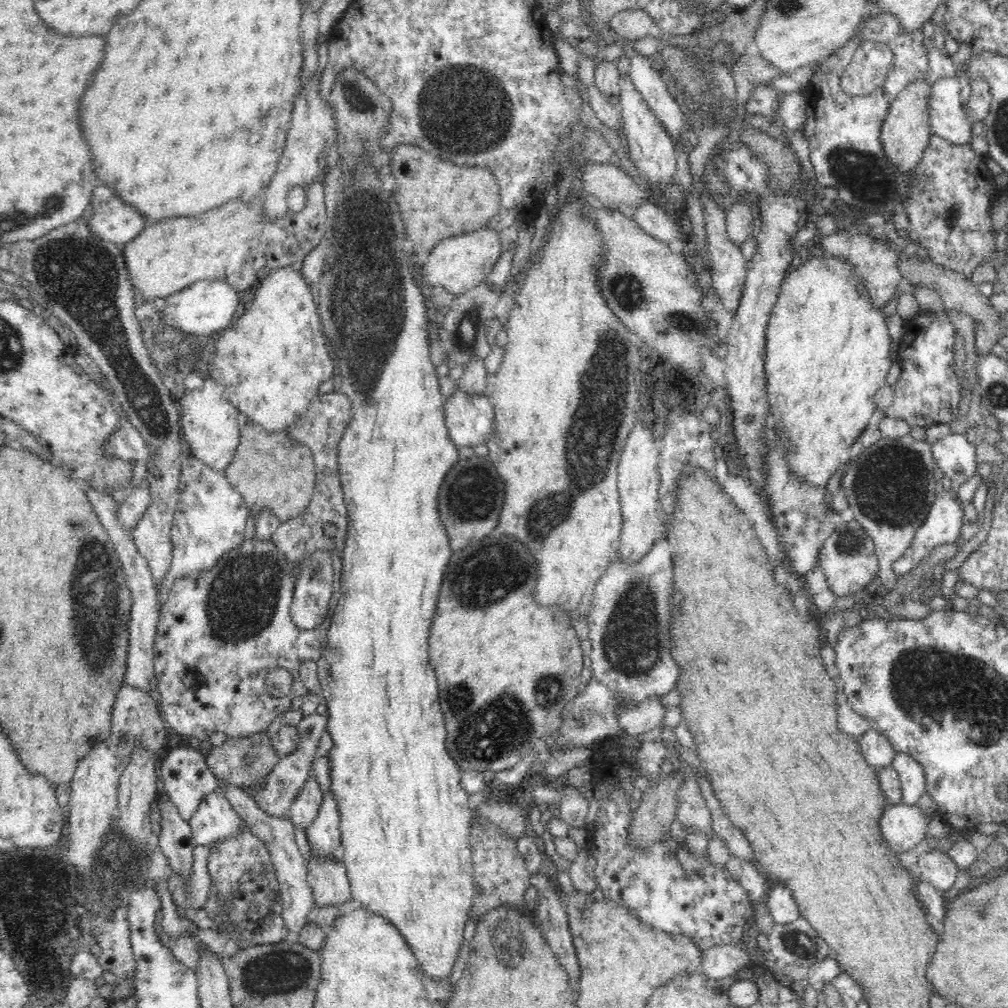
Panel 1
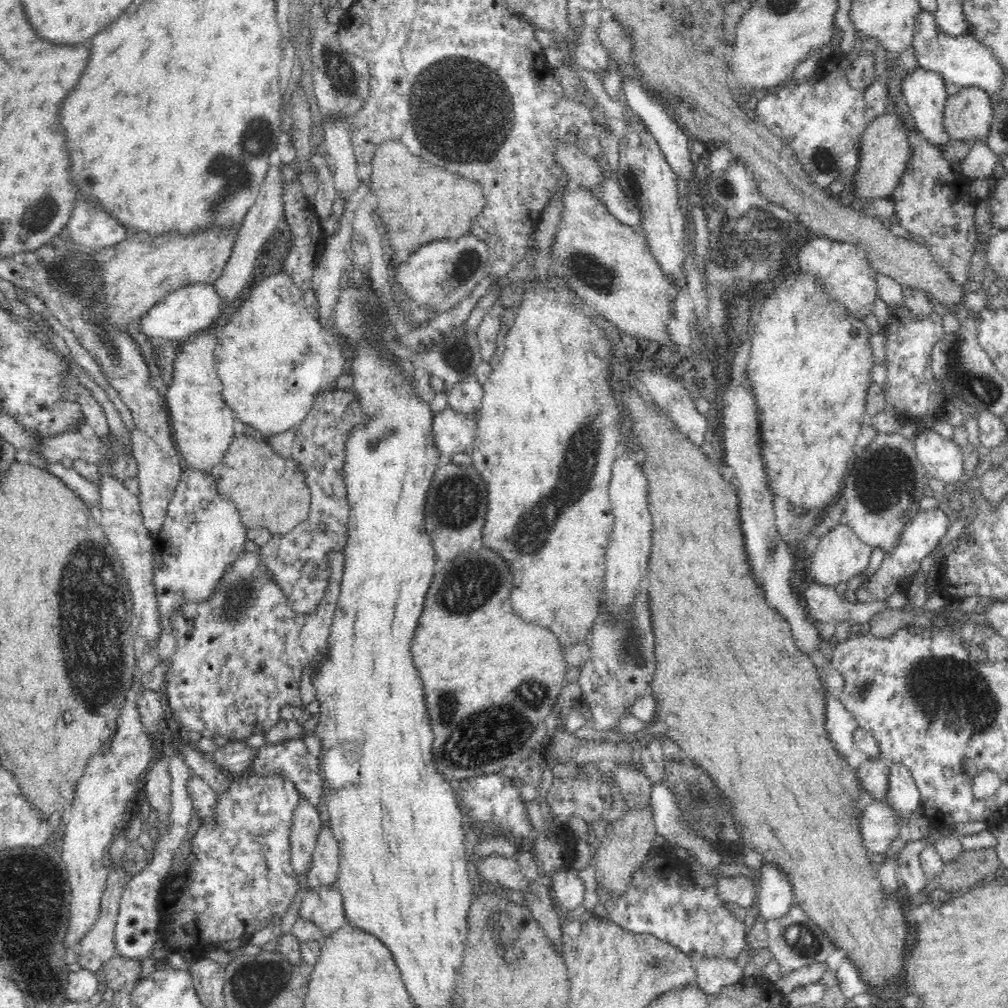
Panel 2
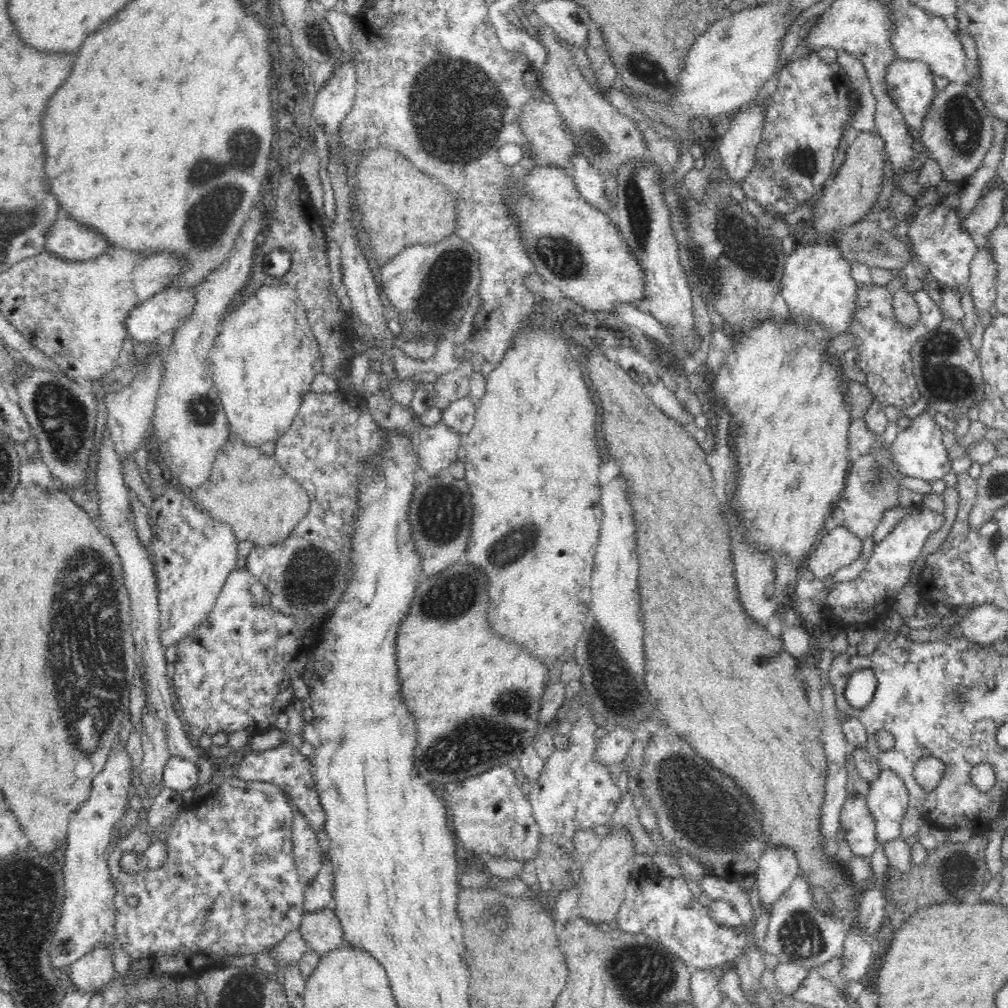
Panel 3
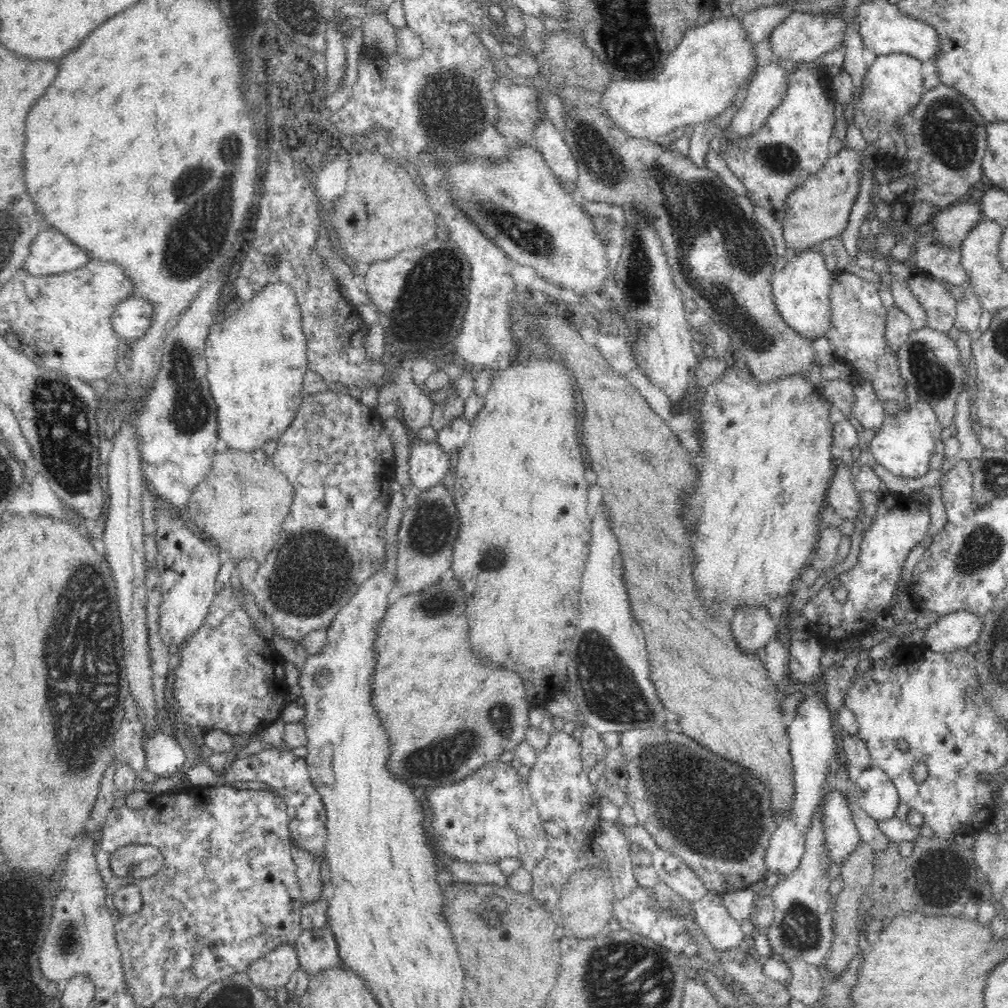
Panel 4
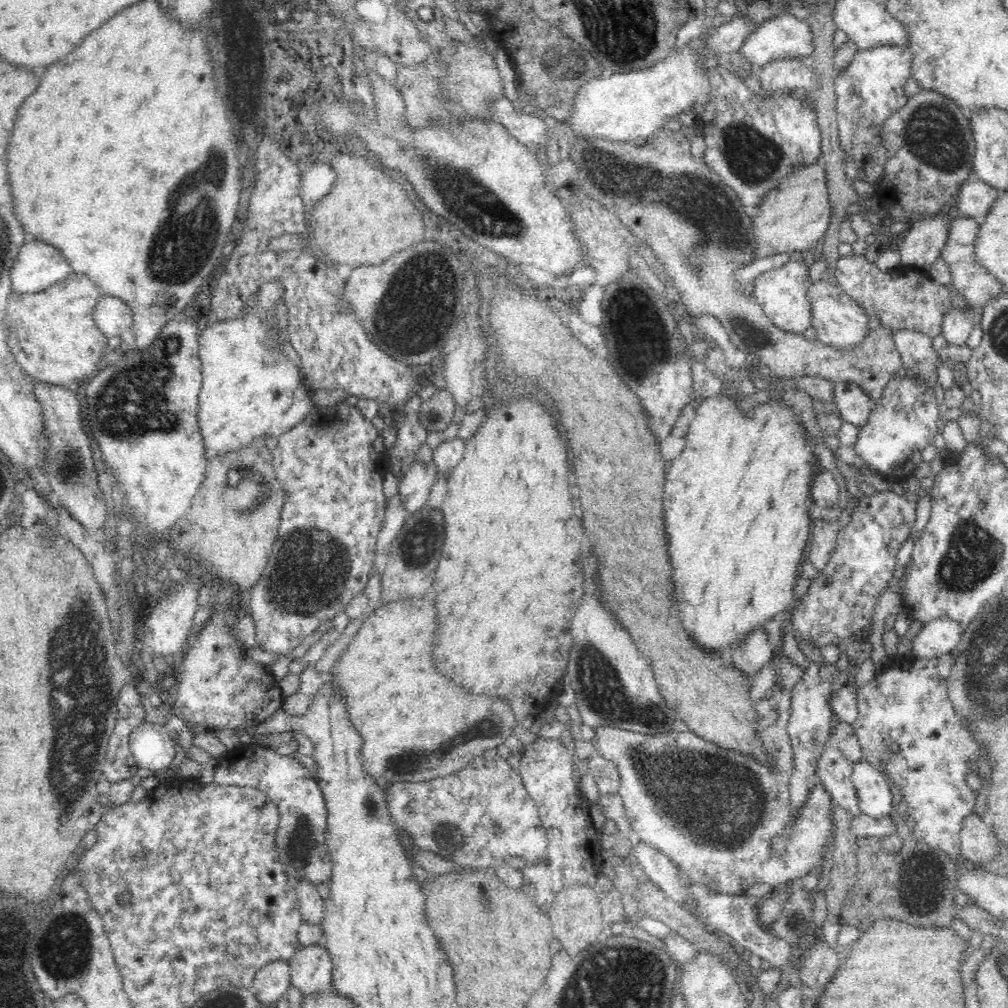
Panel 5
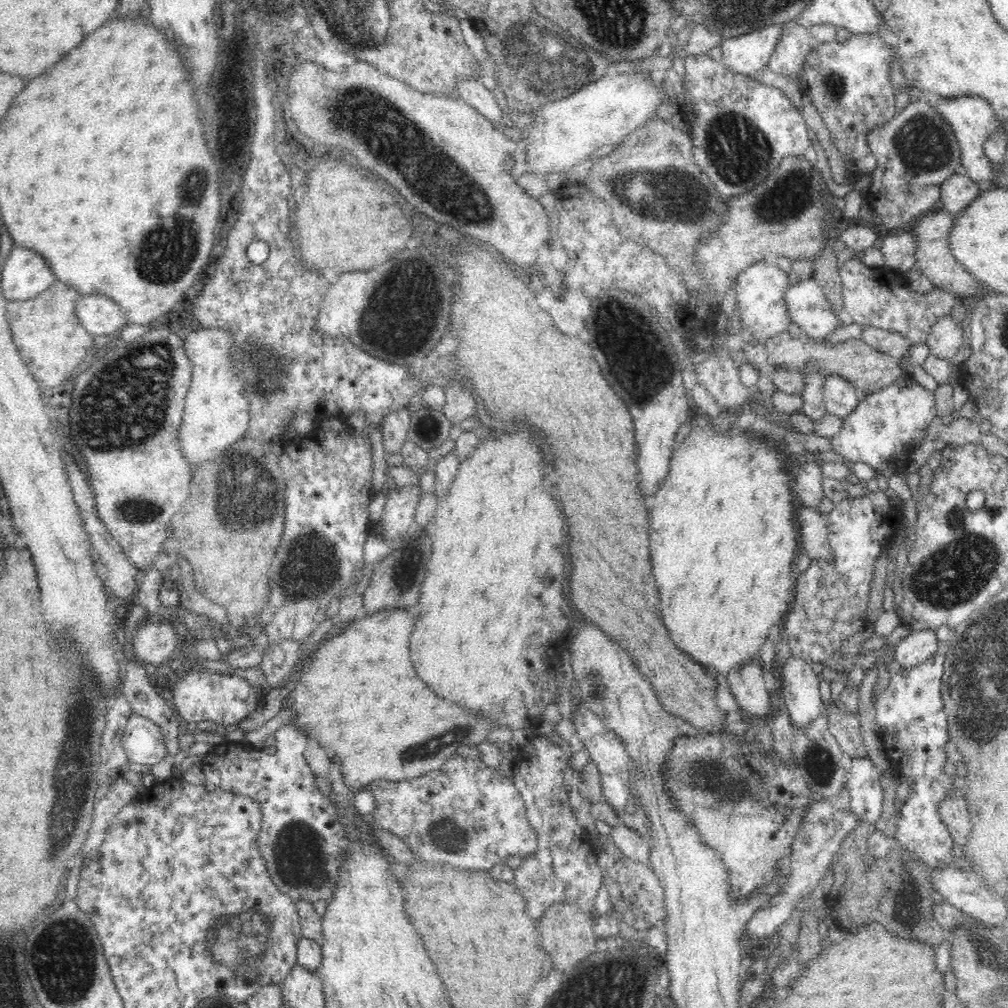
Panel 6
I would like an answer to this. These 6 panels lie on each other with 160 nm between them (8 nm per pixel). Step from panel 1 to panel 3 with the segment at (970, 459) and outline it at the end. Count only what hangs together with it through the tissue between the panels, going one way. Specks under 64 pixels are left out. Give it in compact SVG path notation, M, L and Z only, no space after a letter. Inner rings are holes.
M928 406L925 411L912 417L911 423L906 428L899 429L896 439L889 444L894 466L905 476L936 482L952 472L952 461L948 461L947 449L942 443L942 430L936 424L934 416L935 409Z

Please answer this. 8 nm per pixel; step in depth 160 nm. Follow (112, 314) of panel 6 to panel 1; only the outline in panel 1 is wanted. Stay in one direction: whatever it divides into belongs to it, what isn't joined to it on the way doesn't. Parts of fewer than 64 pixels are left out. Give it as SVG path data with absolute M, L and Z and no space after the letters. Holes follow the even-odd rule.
M205 280L191 284L165 298L162 310L162 322L183 334L196 336L216 336L223 328L229 327L238 308L238 290L232 288L225 280Z

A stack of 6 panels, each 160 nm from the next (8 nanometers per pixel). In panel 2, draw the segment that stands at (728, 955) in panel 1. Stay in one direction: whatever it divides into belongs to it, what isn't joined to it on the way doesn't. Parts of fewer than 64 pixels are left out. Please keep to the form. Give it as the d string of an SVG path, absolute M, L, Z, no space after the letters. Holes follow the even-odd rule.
M708 956L695 966L695 982L706 994L718 994L722 988L743 980L744 958Z

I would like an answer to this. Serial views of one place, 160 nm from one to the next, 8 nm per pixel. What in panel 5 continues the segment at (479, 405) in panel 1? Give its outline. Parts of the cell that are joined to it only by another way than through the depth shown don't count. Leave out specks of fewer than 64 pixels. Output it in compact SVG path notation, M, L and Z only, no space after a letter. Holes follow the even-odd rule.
M415 461L407 469L399 484L399 494L403 507L410 515L427 506L426 501L434 482L440 477L436 465L431 461L428 465Z

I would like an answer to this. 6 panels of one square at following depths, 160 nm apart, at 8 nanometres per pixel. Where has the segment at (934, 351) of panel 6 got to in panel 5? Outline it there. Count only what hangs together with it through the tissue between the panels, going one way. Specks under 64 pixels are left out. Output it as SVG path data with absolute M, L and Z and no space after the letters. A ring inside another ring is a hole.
M953 308L942 321L941 335L947 340L949 351L966 344L972 330L978 322L975 321L972 308Z

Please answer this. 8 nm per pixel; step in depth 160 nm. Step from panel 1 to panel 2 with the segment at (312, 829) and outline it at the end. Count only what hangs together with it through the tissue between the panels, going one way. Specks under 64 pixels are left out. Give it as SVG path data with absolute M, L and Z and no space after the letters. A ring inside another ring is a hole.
M329 824L320 828L316 839L310 870L307 872L308 891L320 886L336 885L339 874L340 851Z

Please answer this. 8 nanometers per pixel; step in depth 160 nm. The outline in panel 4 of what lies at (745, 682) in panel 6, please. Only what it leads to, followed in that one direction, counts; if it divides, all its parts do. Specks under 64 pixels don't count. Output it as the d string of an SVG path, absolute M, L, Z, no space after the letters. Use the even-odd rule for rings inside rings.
M746 606L740 608L732 622L734 640L744 652L761 653L760 648L765 648L778 634L778 624L772 621L764 606Z

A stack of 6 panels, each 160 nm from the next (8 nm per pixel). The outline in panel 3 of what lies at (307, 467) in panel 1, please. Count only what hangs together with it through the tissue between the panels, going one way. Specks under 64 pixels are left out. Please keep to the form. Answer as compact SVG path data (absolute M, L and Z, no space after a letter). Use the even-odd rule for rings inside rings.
M233 436L222 445L215 456L210 476L191 492L201 509L218 522L227 524L236 534L237 540L249 540L258 548L282 542L309 511L307 492L283 471L276 459L262 453L259 447L246 444L237 436Z

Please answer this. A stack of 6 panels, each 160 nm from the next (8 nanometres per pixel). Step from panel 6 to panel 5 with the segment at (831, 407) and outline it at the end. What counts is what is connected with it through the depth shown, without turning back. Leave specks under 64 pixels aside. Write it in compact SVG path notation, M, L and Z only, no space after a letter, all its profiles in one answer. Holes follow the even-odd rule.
M838 381L833 386L833 402L838 408L839 417L861 427L868 422L872 412L872 399L859 387L850 381Z

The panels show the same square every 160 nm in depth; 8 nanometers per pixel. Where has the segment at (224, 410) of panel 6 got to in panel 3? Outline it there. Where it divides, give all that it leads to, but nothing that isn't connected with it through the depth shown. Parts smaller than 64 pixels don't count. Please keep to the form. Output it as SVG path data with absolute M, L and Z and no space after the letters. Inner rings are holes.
M284 282L262 285L242 304L228 312L219 326L214 346L208 353L213 381L222 401L232 436L258 447L282 436L293 423L314 376L322 373L317 338L308 322L303 302L295 288Z

